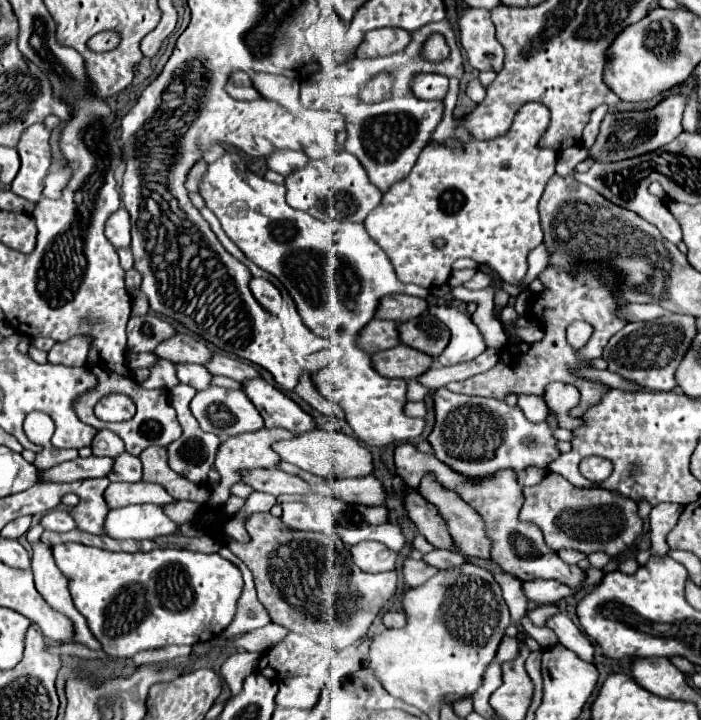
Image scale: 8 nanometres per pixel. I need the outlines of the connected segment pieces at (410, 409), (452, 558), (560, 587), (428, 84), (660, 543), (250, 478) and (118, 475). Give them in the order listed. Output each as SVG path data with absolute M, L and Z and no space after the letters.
M406 402L404 414L412 418L422 418L426 414L426 404L424 402Z
M432 550L430 554L424 556L424 560L432 566L438 566L438 569L450 568L450 566L458 566L462 564L462 556L456 556L448 550Z
M530 580L522 584L522 590L528 598L528 610L534 610L536 606L544 602L554 602L564 596L574 594L572 588L556 582L556 580Z
M420 74L416 86L412 86L412 94L420 100L444 100L448 92L448 78L440 74Z
M660 503L652 507L649 514L650 540L652 556L666 556L668 544L666 534L676 526L682 508L674 503Z
M278 468L272 470L242 470L242 482L252 486L258 492L266 492L272 496L282 494L310 494L312 486L308 486L298 476L286 474Z
M124 452L116 458L112 472L108 474L110 482L138 482L142 480L142 462L140 458Z

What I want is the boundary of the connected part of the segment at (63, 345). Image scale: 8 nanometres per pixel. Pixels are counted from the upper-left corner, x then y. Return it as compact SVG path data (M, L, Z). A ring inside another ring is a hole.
M70 338L68 342L58 342L48 352L50 364L64 364L64 366L84 366L88 354L88 338Z

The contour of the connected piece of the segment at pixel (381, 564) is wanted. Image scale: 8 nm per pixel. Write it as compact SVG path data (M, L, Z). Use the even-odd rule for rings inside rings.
M360 542L360 544L352 546L350 552L360 570L366 570L366 572L394 570L396 552L388 550L380 542Z

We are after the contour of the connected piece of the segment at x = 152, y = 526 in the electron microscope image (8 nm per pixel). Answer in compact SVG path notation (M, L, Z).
M134 504L110 510L106 518L106 532L112 538L158 538L164 534L172 534L178 528L174 520L170 520L160 506L154 504Z

